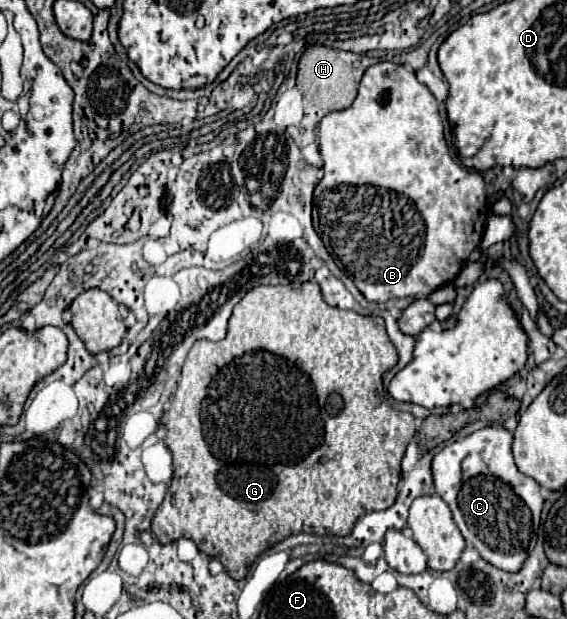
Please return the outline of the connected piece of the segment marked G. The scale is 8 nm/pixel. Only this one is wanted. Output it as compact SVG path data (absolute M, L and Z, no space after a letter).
M297 282L287 286L257 286L249 290L245 298L233 308L227 326L227 336L221 342L197 340L193 344L183 364L183 376L177 386L175 400L171 400L169 410L161 418L161 424L165 428L165 444L173 454L175 472L167 496L157 509L151 524L151 530L159 544L169 544L173 540L179 540L181 536L191 538L201 552L205 552L211 558L217 558L233 580L243 580L247 572L235 572L235 570L249 570L261 552L281 542L289 534L307 532L317 536L327 536L327 534L347 536L353 530L353 524L359 516L363 516L365 512L389 508L397 498L397 482L401 478L401 458L405 454L407 444L417 434L413 414L397 412L385 402L383 372L387 372L395 364L397 364L397 350L385 332L385 320L381 316L361 316L357 312L339 310L325 304L319 284Z

